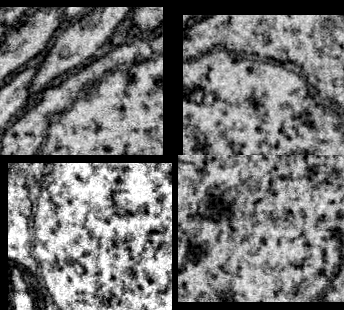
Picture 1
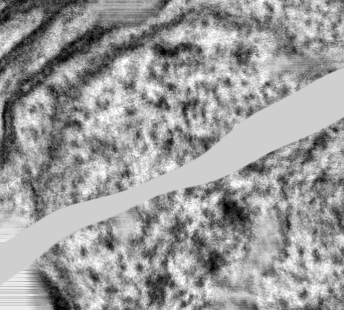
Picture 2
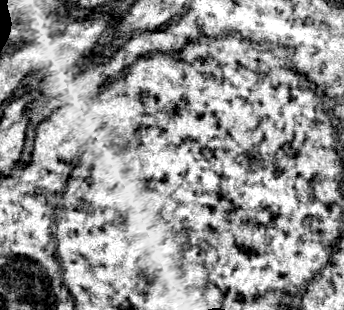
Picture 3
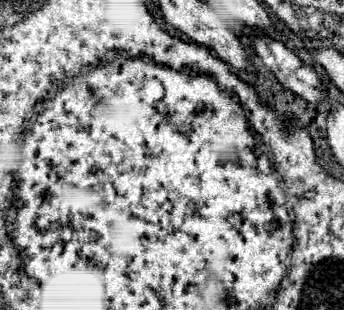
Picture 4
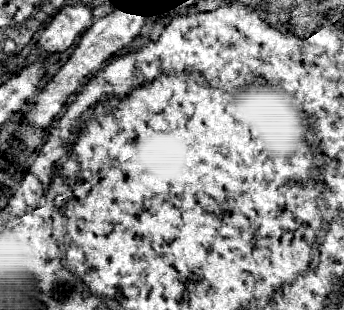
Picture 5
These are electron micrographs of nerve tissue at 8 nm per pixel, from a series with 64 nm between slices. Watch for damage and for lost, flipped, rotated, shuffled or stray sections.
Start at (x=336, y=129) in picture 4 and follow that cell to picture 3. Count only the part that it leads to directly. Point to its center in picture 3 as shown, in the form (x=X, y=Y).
(x=7, y=141)

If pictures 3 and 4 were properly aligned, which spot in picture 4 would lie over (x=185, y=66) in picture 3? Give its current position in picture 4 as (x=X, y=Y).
(x=159, y=77)

